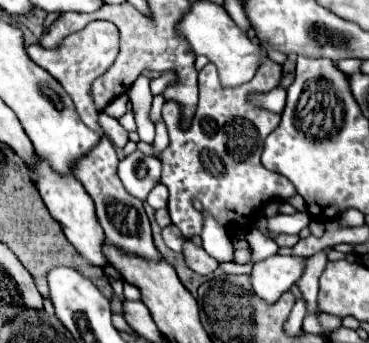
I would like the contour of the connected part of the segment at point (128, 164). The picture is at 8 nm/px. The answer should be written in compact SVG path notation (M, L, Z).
M134 152L118 166L118 176L126 190L146 202L150 190L160 182L162 164L158 158L146 158L142 152Z

